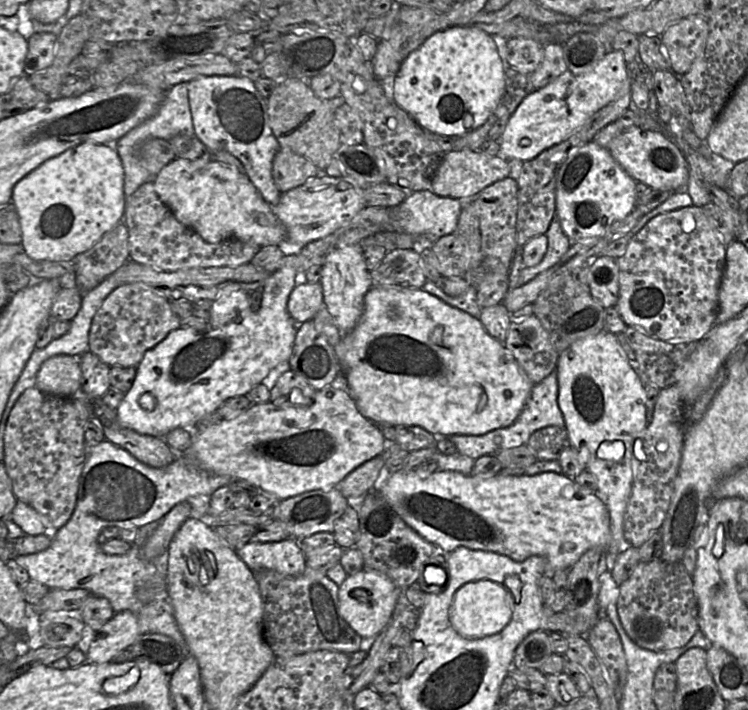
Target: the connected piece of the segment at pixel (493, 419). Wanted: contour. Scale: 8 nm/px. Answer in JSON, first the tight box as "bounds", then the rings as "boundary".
{"bounds":[334,285,534,437],"boundary":[[[373,285],[364,297],[363,313],[357,325],[334,346],[334,349],[349,386],[348,392],[354,397],[359,411],[364,417],[377,425],[419,426],[437,437],[446,437],[482,435],[498,428],[507,427],[517,419],[523,410],[534,384],[523,373],[503,343],[488,334],[480,319],[448,305],[436,296],[424,291],[423,288]]]}

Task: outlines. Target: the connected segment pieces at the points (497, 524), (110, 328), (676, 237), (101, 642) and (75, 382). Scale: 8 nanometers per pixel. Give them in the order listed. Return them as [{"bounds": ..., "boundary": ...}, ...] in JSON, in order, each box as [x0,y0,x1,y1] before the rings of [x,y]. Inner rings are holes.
[{"bounds":[374,469,610,571],"boundary":[[[401,469],[392,473],[382,484],[380,489],[374,489],[378,492],[391,508],[416,532],[423,538],[440,546],[442,549],[452,552],[458,547],[467,547],[472,550],[490,551],[497,554],[505,555],[514,561],[521,562],[533,555],[539,555],[546,559],[548,568],[552,571],[559,569],[570,569],[579,558],[589,549],[595,547],[607,548],[610,539],[610,515],[604,502],[591,490],[578,485],[574,478],[567,475],[554,472],[543,472],[536,475],[516,475],[504,476],[501,474],[492,477],[478,477],[464,475],[455,471],[437,471],[427,477],[420,477],[415,471]]]},{"bounds":[89,283,181,367],"boundary":[[[144,283],[122,284],[106,297],[93,318],[89,351],[110,367],[136,367],[146,351],[180,327],[181,319],[172,311],[165,297]]]},{"bounds":[614,206,727,342],"boundary":[[[700,206],[680,208],[651,219],[631,237],[625,253],[616,259],[619,296],[614,307],[624,323],[659,340],[699,342],[716,323],[727,246]]]},{"bounds":[87,610,140,664],"boundary":[[[125,610],[115,613],[90,642],[87,659],[94,664],[112,662],[118,654],[134,644],[140,635],[138,617],[133,612]]]},{"bounds":[37,355,82,397],"boundary":[[[56,355],[40,367],[37,384],[41,392],[62,397],[79,397],[82,373],[77,356]]]}]

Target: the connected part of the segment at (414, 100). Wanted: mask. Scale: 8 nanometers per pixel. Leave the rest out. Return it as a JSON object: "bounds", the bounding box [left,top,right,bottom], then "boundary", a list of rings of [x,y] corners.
{"bounds":[393,25,505,136],"boundary":[[[456,25],[433,33],[403,60],[395,75],[393,100],[423,130],[462,136],[486,122],[501,99],[504,85],[505,70],[493,37],[471,25]]]}

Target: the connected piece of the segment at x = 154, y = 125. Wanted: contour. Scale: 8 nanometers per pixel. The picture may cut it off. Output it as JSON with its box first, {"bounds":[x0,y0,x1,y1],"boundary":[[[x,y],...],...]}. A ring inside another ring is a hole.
{"bounds":[114,76,281,207],"boundary":[[[202,76],[168,90],[156,112],[114,144],[124,169],[126,198],[152,178],[137,159],[139,145],[151,138],[169,141],[177,135],[195,135],[210,153],[225,150],[236,157],[262,198],[272,207],[278,204],[281,192],[275,185],[272,165],[279,144],[269,125],[267,100],[259,94],[253,81],[240,76]]]}

